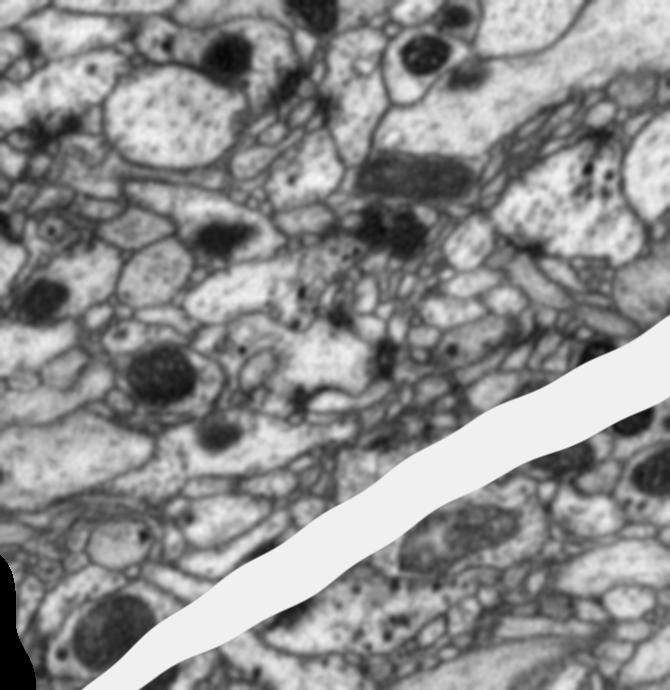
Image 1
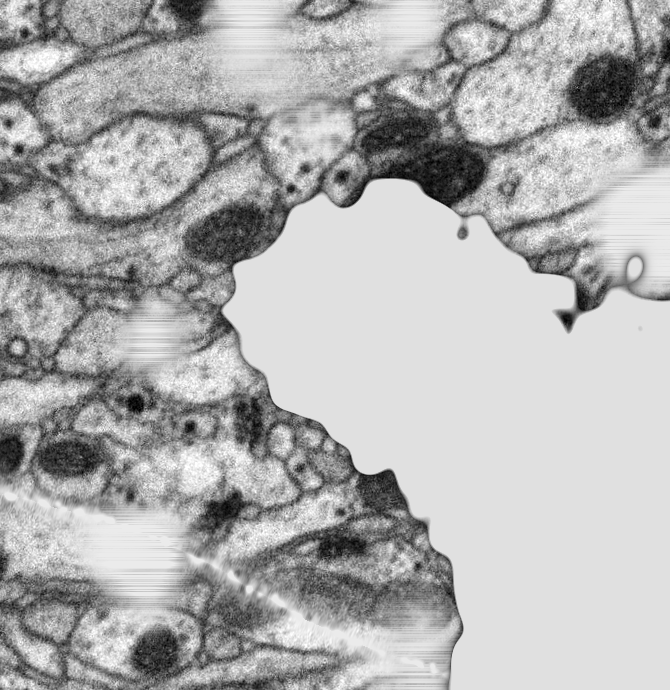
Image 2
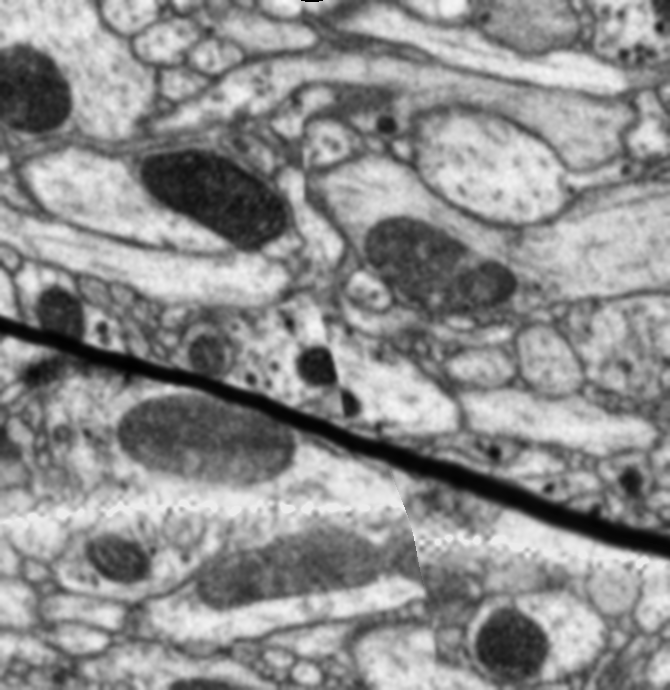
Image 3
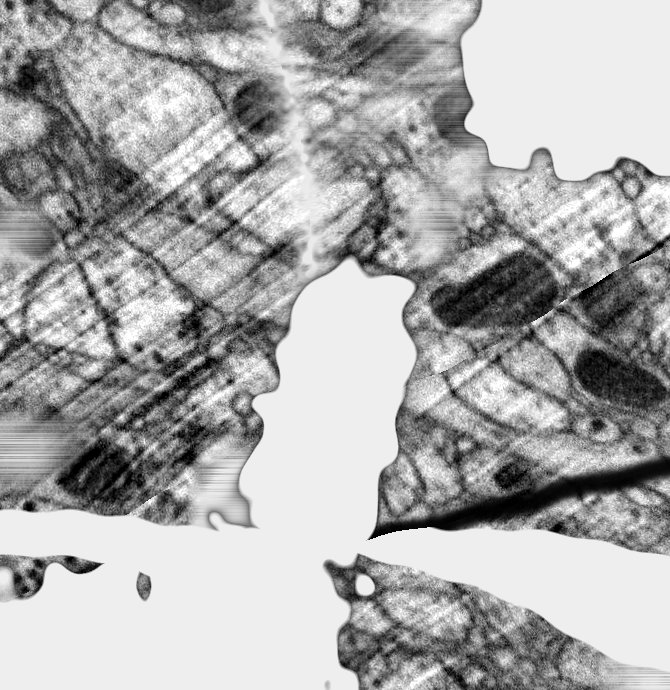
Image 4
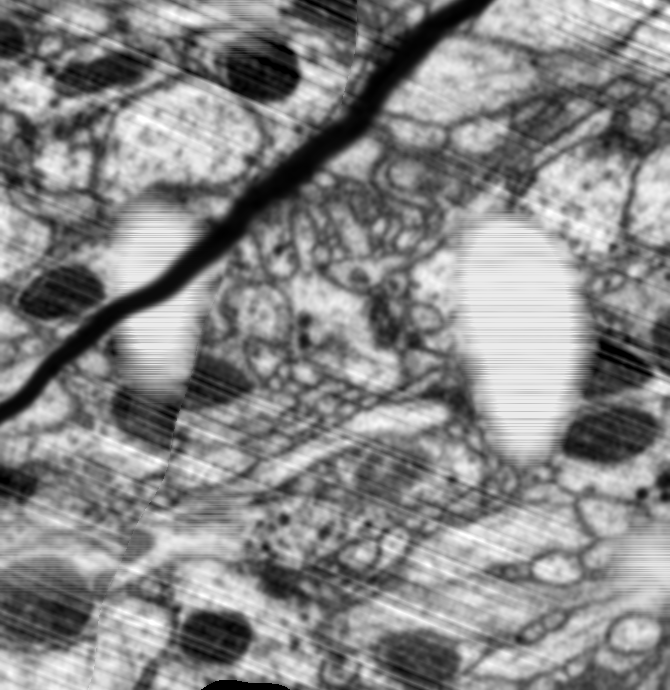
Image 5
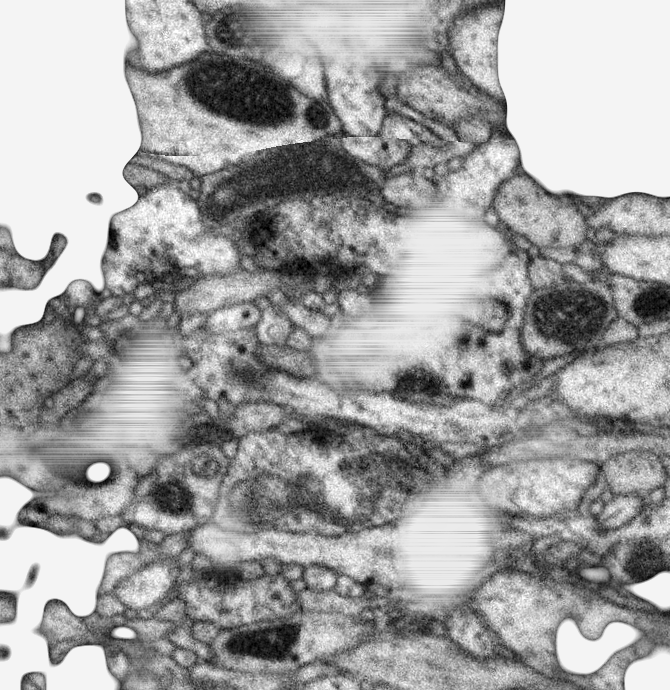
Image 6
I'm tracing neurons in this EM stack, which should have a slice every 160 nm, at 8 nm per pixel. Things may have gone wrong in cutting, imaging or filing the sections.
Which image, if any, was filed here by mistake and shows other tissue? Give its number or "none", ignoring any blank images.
none

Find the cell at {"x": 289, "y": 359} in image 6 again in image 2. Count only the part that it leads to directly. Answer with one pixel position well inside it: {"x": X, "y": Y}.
{"x": 333, "y": 468}

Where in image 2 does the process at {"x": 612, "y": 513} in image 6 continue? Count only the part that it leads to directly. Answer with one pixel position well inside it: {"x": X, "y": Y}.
{"x": 46, "y": 657}

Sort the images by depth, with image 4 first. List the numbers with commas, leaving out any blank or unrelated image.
4, 5, 1, 6, 2, 3

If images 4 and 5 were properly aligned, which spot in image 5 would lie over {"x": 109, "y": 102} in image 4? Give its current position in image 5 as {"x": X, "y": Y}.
{"x": 605, "y": 12}

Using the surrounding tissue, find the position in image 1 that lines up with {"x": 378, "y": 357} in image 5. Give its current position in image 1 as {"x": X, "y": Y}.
{"x": 397, "y": 384}

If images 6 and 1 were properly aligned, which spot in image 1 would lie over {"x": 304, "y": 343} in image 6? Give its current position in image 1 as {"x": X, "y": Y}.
{"x": 409, "y": 338}

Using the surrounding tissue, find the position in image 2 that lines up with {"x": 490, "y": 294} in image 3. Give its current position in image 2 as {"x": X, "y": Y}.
{"x": 152, "y": 271}

